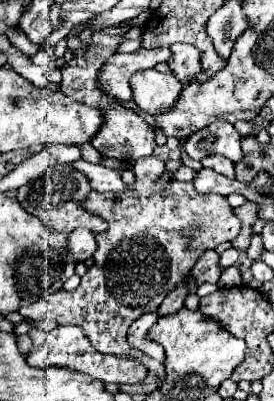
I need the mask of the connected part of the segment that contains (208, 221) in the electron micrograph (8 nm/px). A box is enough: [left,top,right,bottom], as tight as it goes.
[18,156,242,360]

